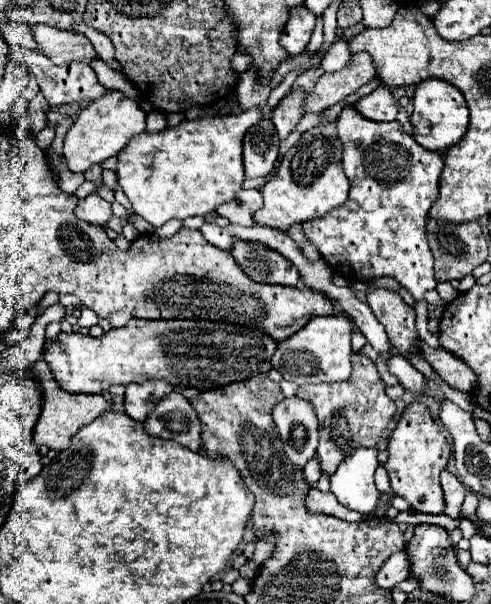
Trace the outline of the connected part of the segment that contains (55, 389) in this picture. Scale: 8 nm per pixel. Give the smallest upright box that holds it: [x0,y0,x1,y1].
[29,360,111,450]

